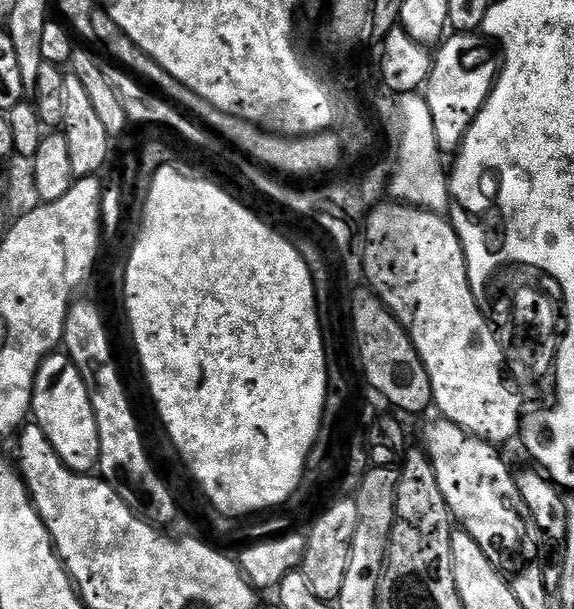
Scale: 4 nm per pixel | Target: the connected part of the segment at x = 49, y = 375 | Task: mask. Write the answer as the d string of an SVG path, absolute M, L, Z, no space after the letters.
M59 350L43 362L36 374L34 393L30 403L33 423L44 430L52 450L72 472L90 474L98 467L100 458L100 434L96 426L96 414L88 394L88 386L80 370L65 351Z

